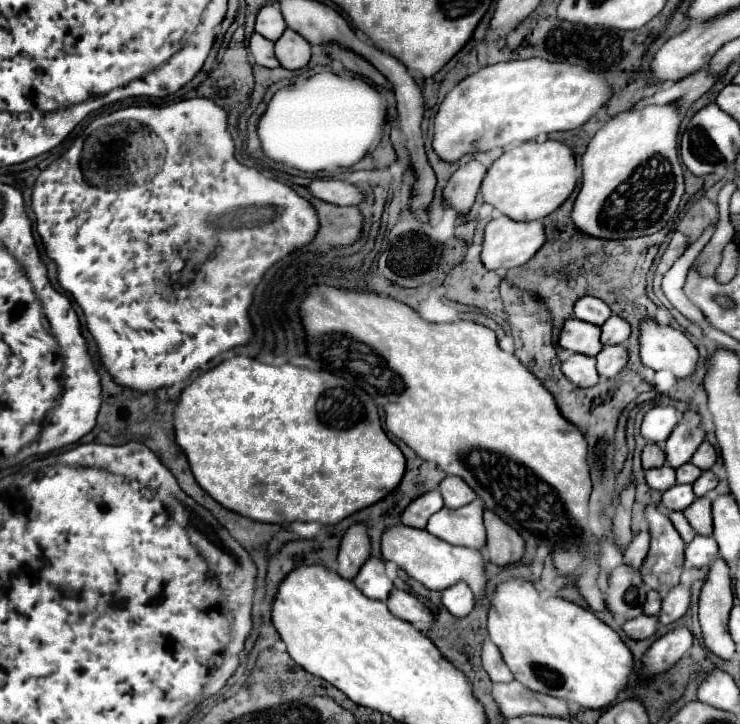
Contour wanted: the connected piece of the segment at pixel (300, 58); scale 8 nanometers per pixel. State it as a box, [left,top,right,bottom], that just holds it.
[276,28,312,70]

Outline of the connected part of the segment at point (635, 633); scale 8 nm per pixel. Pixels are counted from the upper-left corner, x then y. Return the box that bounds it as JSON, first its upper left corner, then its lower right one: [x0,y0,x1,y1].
[622,616,658,640]

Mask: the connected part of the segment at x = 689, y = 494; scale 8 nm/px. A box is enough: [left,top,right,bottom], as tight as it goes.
[662,484,694,510]

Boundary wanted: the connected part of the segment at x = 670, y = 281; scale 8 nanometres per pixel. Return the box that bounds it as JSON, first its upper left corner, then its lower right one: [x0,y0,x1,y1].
[662,224,716,322]

